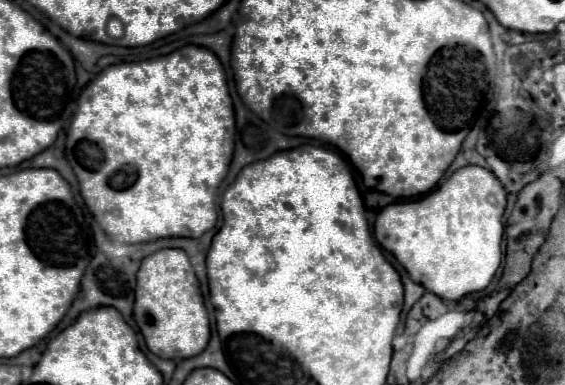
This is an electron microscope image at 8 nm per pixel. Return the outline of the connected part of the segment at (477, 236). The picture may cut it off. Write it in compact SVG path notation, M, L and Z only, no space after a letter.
M465 166L451 174L439 188L427 196L411 202L385 206L375 220L375 240L391 252L407 274L425 290L439 296L443 302L457 304L463 296L485 290L501 266L503 240L503 212L507 206L507 192L493 172L481 166Z

